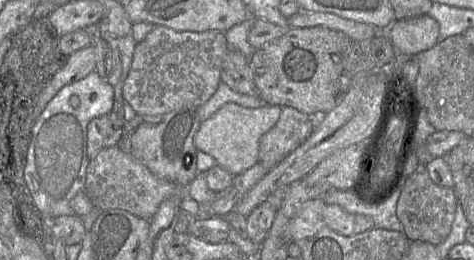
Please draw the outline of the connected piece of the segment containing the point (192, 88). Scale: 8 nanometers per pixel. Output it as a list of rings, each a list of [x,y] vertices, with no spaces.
[[[156,25],[136,44],[122,95],[137,115],[162,115],[181,109],[197,109],[221,83],[221,66],[227,51],[224,32],[182,32]]]

